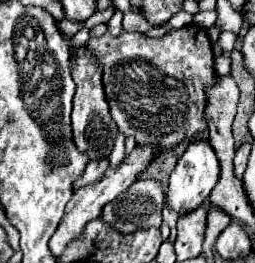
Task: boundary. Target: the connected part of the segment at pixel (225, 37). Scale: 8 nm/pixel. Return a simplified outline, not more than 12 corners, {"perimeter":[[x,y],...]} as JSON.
{"perimeter":[[223,32],[217,46],[223,52],[235,48],[237,36],[233,32]]}

